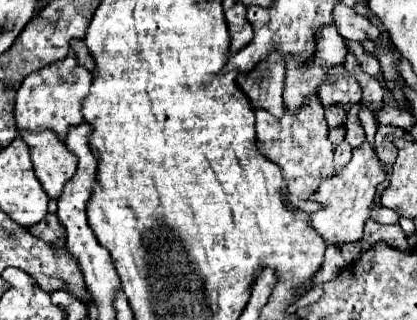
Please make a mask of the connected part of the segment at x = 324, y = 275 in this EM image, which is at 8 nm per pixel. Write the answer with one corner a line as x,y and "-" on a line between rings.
327,247
323,267
313,277
313,283
317,285
317,283
331,281
335,275
339,275
339,271
343,271
343,267
345,267
345,259
341,255
341,247

